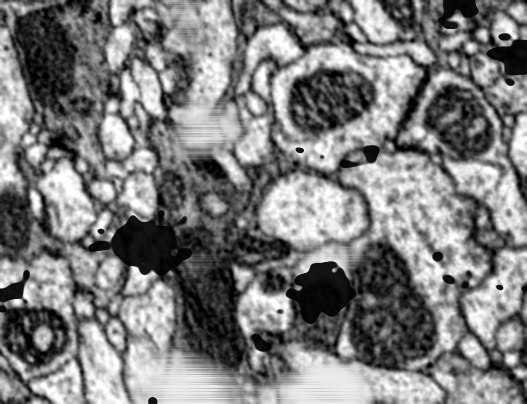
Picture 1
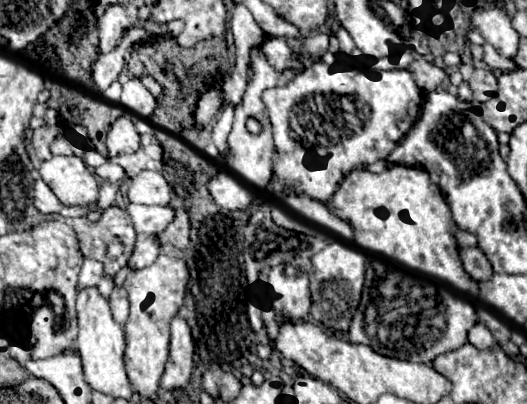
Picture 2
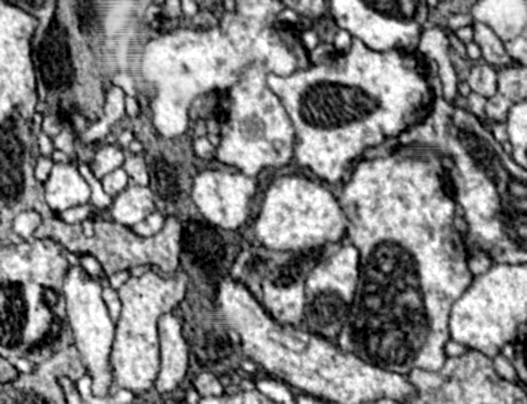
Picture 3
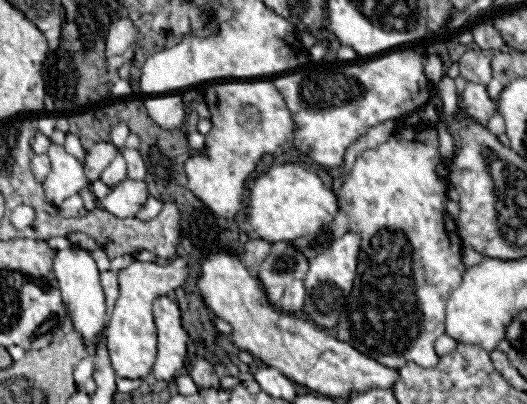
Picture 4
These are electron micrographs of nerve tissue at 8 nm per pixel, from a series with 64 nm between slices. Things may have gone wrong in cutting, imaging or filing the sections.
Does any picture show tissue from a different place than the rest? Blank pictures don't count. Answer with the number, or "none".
none

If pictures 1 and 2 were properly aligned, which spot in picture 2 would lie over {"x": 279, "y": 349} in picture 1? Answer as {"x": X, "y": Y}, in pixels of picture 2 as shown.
{"x": 292, "y": 342}

